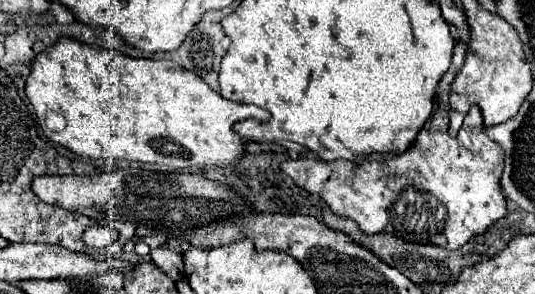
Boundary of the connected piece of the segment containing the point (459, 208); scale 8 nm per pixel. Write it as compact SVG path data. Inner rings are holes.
M456 43L452 65L438 85L434 113L414 145L398 155L398 169L378 161L364 160L357 164L341 159L324 162L300 157L296 161L284 161L282 171L290 175L300 189L322 197L336 215L354 219L364 233L390 233L412 243L460 249L474 235L482 235L508 213L500 187L504 149L488 139L480 107L468 111L458 137L448 135L450 85L464 57L466 47Z

